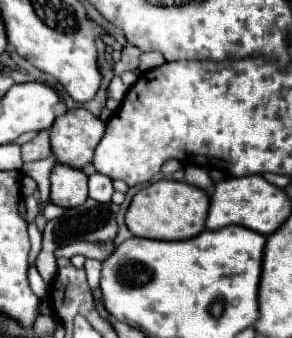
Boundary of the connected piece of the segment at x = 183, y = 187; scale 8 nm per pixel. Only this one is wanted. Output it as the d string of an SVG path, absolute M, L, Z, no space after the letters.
M161 179L137 191L125 213L125 223L135 237L163 239L163 241L191 239L205 229L207 209L209 209L209 195L203 189L183 181Z

